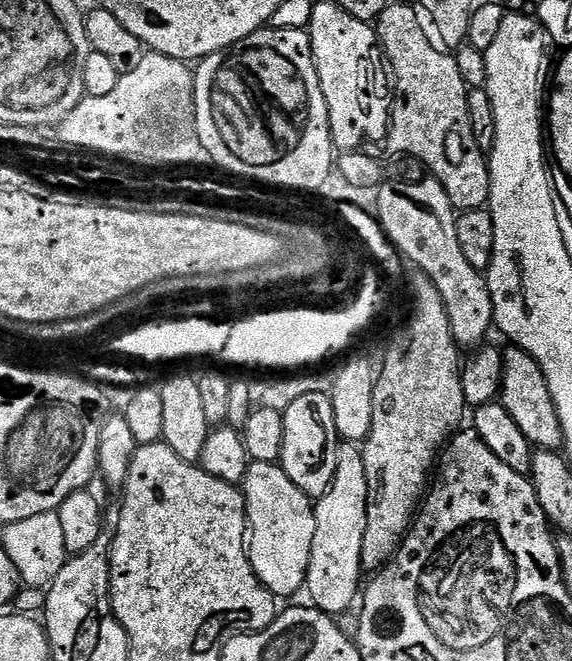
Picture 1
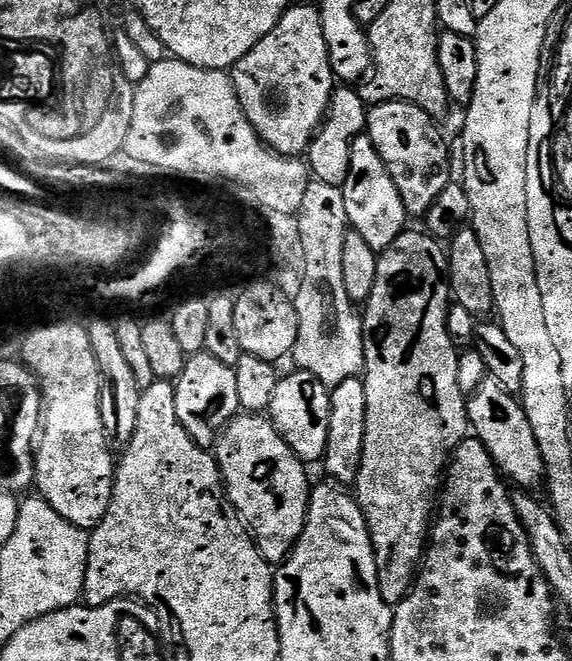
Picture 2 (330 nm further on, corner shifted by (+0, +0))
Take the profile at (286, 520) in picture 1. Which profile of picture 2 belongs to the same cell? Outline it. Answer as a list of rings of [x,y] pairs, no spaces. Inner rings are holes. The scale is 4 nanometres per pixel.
[[[241,414],[228,425],[228,429],[220,435],[220,442],[214,449],[217,464],[220,466],[220,475],[224,481],[227,499],[233,508],[240,514],[240,519],[250,529],[256,548],[264,555],[264,559],[273,566],[279,566],[288,559],[296,539],[302,534],[304,523],[308,517],[308,498],[310,483],[304,461],[300,460],[286,446],[284,439],[278,434],[271,419],[260,414]]]

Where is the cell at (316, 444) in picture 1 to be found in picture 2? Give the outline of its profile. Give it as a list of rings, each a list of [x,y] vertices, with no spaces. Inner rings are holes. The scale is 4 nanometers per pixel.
[[[292,370],[292,373],[281,375],[278,390],[274,390],[274,402],[270,402],[267,415],[278,430],[278,434],[294,450],[294,454],[305,465],[319,465],[326,454],[330,442],[330,410],[332,398],[330,389],[318,382],[314,374]]]

